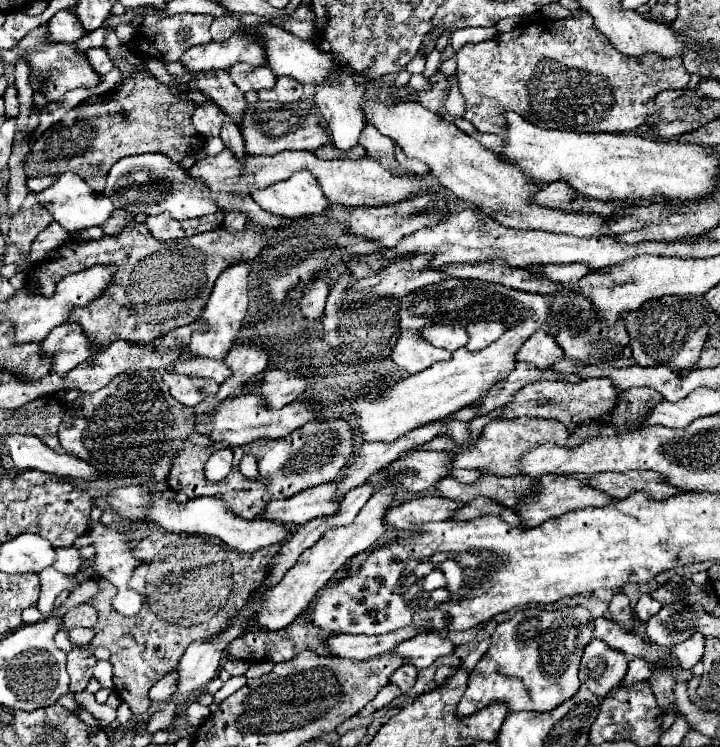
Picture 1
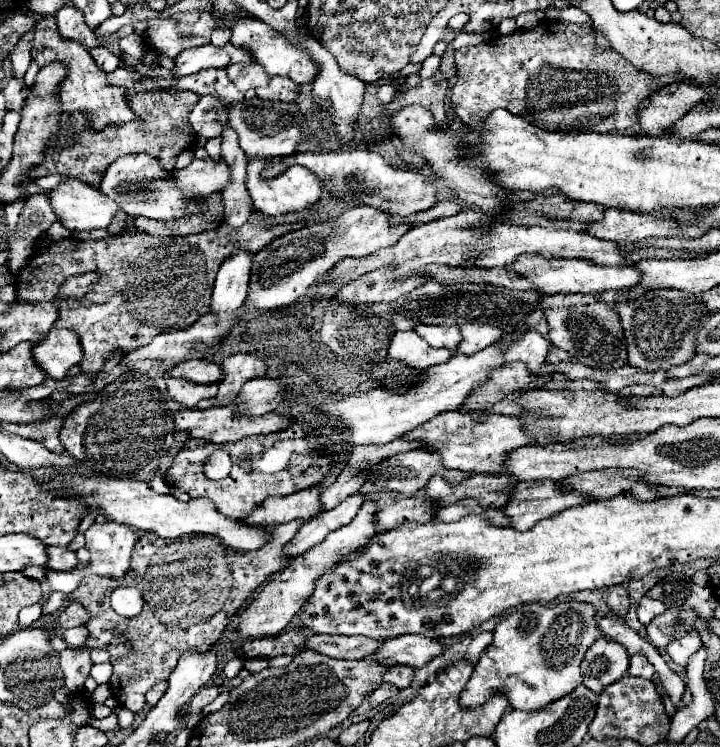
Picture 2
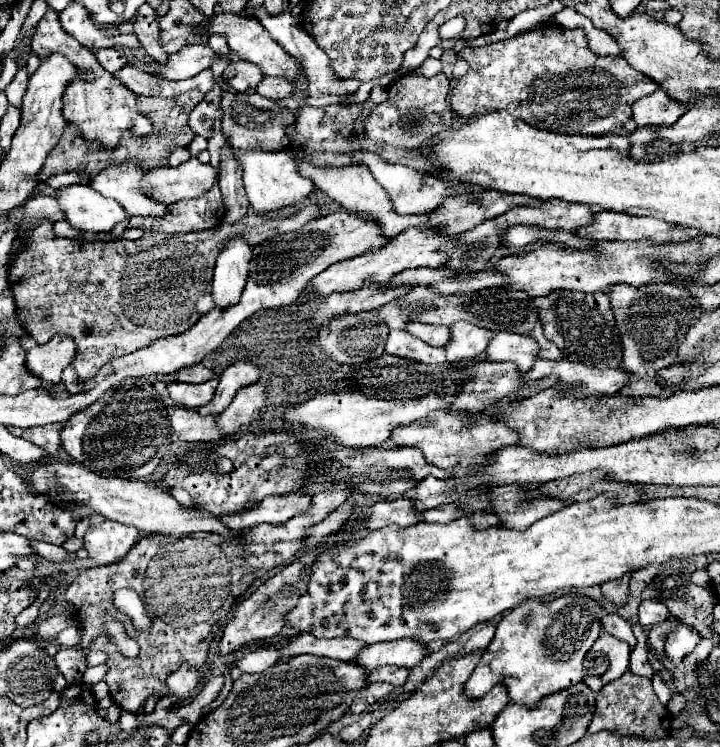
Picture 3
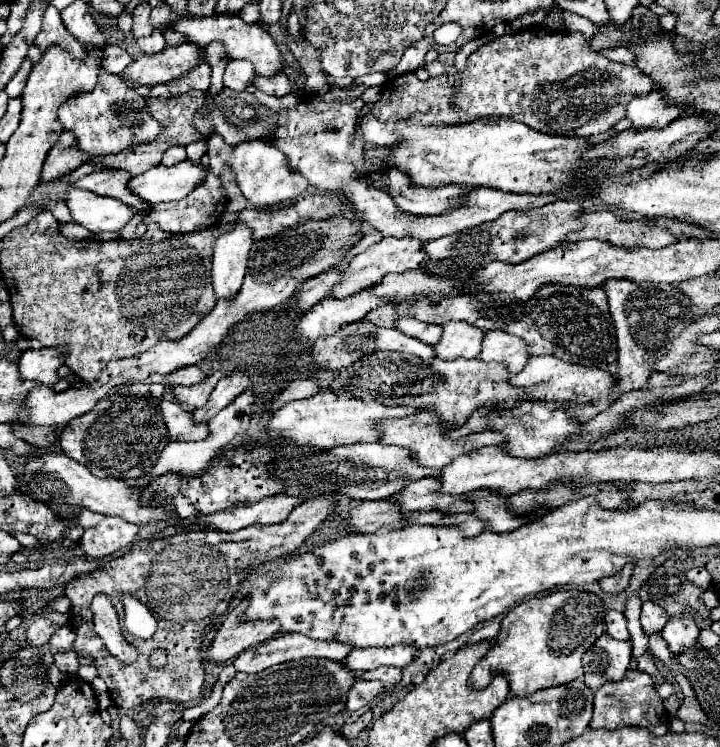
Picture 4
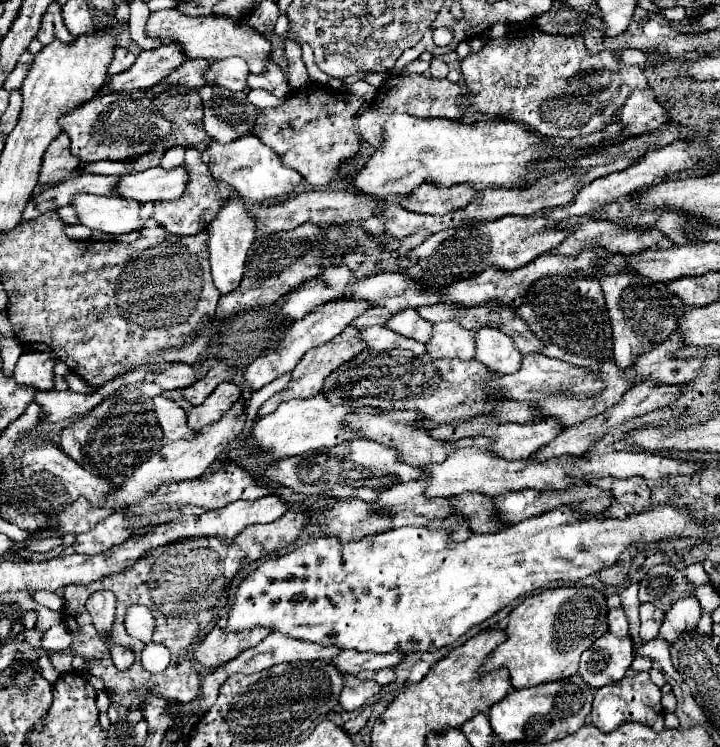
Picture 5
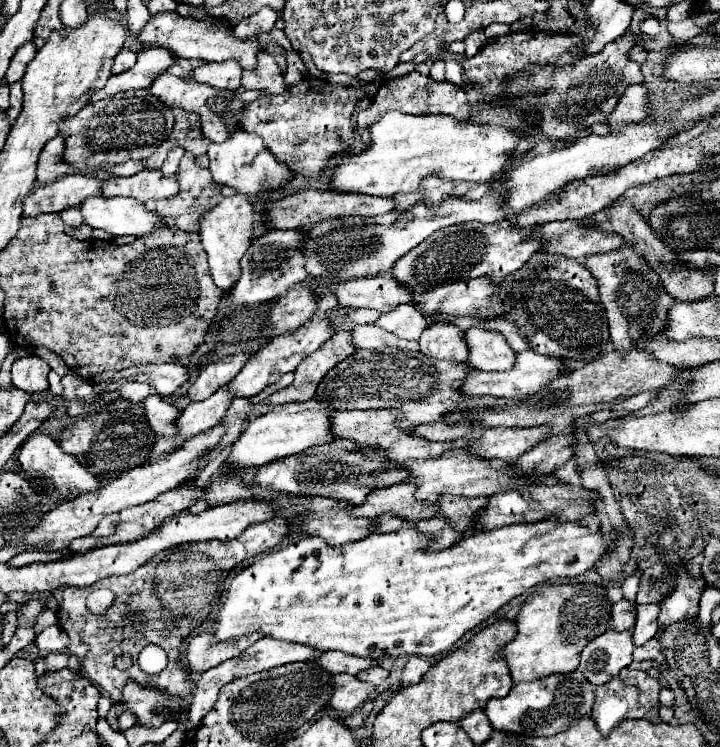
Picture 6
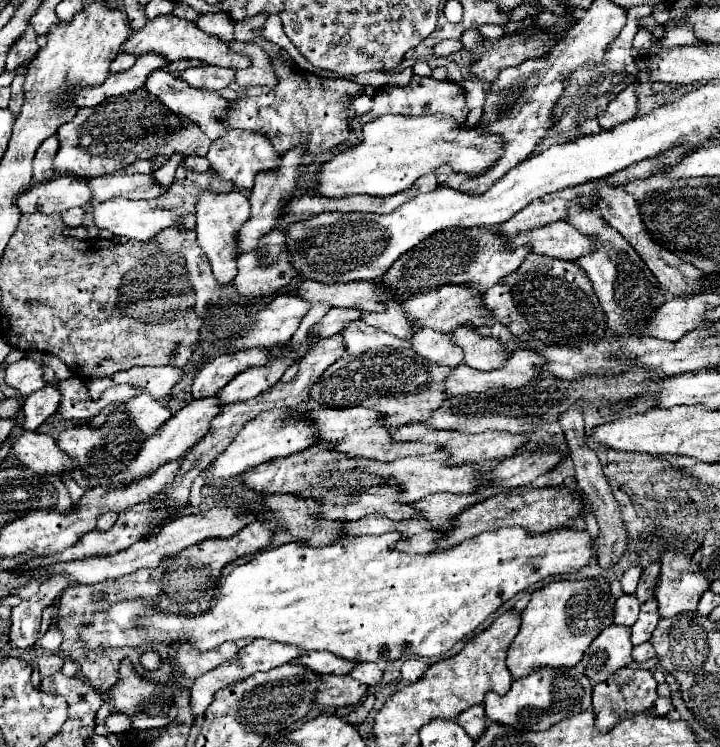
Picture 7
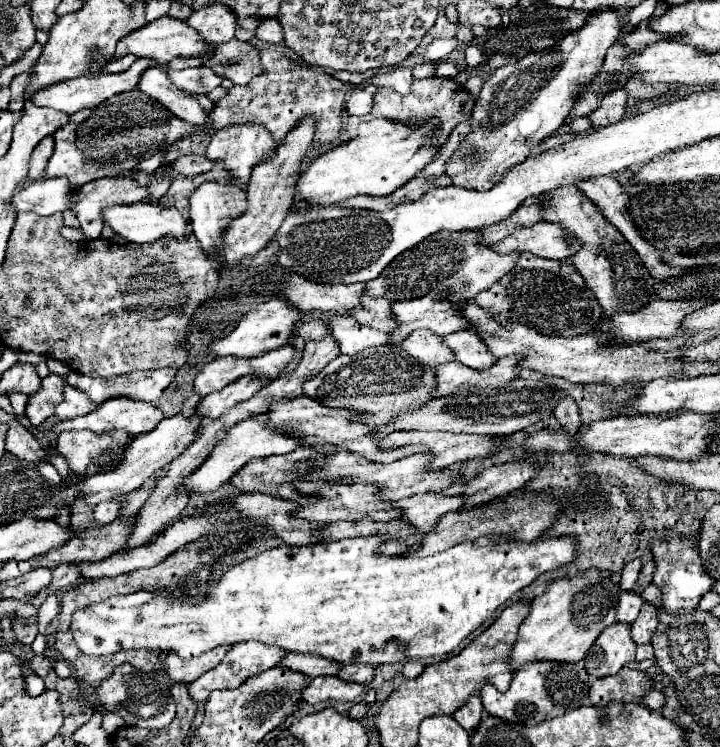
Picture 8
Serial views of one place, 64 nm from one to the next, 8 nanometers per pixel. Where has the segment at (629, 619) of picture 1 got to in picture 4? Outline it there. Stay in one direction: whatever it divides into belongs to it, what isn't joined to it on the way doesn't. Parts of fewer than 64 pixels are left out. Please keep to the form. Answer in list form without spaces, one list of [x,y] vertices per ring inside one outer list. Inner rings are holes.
[[[626,564],[626,568],[622,568],[622,572],[618,572],[618,576],[608,576],[606,580],[600,580],[602,592],[608,592],[612,596],[622,594],[628,588],[628,582],[630,582],[630,576],[632,576],[632,568],[634,568],[634,564]]]

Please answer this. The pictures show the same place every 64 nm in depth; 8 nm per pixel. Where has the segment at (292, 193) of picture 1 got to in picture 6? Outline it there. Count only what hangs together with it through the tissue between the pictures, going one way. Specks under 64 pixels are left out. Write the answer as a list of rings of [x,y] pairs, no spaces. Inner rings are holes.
[[[234,132],[226,142],[216,144],[212,142],[208,148],[208,156],[210,156],[210,172],[212,178],[218,184],[226,184],[236,188],[240,194],[246,196],[260,196],[262,192],[274,192],[274,190],[282,190],[284,186],[288,186],[296,174],[286,166],[280,164],[274,154],[262,144],[260,136],[254,136],[250,132]]]

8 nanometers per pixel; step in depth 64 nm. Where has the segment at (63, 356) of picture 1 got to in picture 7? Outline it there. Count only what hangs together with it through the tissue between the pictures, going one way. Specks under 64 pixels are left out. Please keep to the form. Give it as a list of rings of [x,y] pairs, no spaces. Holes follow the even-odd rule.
[[[22,358],[6,368],[6,384],[16,388],[22,396],[30,396],[32,392],[46,386],[42,378],[42,364],[32,358]]]

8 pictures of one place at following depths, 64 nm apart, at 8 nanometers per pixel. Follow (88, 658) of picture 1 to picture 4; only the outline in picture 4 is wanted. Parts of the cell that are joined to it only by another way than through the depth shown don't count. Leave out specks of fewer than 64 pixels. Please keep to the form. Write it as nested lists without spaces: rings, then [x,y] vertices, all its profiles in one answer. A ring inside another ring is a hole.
[[[74,650],[56,652],[56,654],[54,654],[54,662],[56,662],[58,670],[60,670],[62,674],[66,674],[68,678],[70,678],[70,676],[76,676],[76,672],[78,672],[78,668],[80,668],[80,658],[78,658],[78,654],[76,654]]]

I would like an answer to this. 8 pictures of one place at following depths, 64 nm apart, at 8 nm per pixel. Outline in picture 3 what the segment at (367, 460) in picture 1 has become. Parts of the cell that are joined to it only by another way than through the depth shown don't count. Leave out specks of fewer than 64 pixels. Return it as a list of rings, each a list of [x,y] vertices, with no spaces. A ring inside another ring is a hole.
[[[336,482],[330,488],[318,492],[312,496],[312,508],[310,512],[298,514],[294,518],[290,518],[286,524],[274,526],[274,524],[260,524],[256,528],[250,530],[250,536],[258,536],[258,542],[252,544],[232,544],[232,542],[224,542],[224,544],[212,544],[206,538],[192,538],[192,536],[182,536],[182,538],[174,538],[170,540],[170,536],[144,536],[142,540],[138,540],[134,544],[134,548],[130,550],[128,558],[122,560],[122,564],[114,564],[110,568],[90,568],[78,574],[78,578],[70,584],[70,590],[66,592],[70,604],[74,604],[78,616],[76,616],[76,624],[82,630],[82,642],[78,644],[84,652],[88,650],[104,650],[108,654],[108,674],[106,674],[106,684],[110,686],[110,696],[112,700],[128,710],[128,712],[136,712],[144,706],[144,702],[148,700],[148,696],[158,694],[159,696],[168,695],[166,680],[152,680],[150,675],[127,675],[127,674],[172,674],[180,664],[190,662],[194,666],[202,666],[204,660],[208,658],[208,648],[214,640],[218,640],[222,636],[222,630],[226,626],[228,620],[228,612],[230,608],[244,596],[244,592],[260,578],[264,578],[264,574],[276,566],[286,566],[296,552],[302,548],[304,542],[304,532],[306,528],[322,522],[334,508],[338,508],[342,502],[346,502],[346,498],[354,492],[354,486],[344,484],[344,482]],[[118,588],[132,588],[140,594],[142,602],[146,604],[146,614],[152,620],[152,628],[146,632],[138,632],[134,630],[132,624],[128,624],[124,614],[118,614],[118,610],[112,606],[112,594]],[[102,612],[112,614],[116,620],[120,620],[126,628],[126,632],[138,642],[140,646],[140,654],[136,658],[124,658],[108,640],[108,636],[104,634],[104,626],[102,626]]]

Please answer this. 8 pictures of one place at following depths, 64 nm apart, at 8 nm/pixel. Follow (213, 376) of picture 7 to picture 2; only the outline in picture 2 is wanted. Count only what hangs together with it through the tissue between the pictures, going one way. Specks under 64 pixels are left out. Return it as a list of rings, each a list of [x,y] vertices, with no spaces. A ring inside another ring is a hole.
[[[166,378],[170,396],[186,408],[194,408],[200,400],[212,398],[218,392],[218,384],[196,384],[186,378]]]

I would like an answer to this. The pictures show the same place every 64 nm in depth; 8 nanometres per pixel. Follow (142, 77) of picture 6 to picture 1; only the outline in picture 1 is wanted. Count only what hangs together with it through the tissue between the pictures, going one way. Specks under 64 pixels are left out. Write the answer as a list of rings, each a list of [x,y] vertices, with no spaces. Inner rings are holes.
[[[236,30],[224,42],[210,42],[202,46],[194,46],[184,52],[182,64],[188,72],[202,70],[228,70],[238,62],[248,62],[254,66],[266,64],[266,48],[262,48],[262,40],[258,36],[248,36],[242,30]]]

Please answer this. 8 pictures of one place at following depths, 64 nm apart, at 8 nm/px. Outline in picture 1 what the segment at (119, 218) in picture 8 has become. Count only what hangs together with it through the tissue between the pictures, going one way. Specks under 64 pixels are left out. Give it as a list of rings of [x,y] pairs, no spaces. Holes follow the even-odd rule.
[[[72,172],[56,176],[56,182],[52,186],[48,186],[42,192],[36,194],[36,200],[68,232],[80,232],[80,230],[90,228],[90,226],[102,226],[108,220],[108,216],[112,214],[112,210],[114,210],[108,196],[94,192],[78,174],[72,174]]]

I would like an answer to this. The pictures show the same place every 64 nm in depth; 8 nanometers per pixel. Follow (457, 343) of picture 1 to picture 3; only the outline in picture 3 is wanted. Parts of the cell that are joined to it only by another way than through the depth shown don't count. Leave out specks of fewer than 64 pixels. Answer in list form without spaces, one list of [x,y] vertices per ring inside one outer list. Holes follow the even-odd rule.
[[[408,324],[406,328],[410,334],[418,336],[420,340],[428,342],[430,346],[446,346],[450,342],[450,328],[448,326],[430,326],[430,324]]]

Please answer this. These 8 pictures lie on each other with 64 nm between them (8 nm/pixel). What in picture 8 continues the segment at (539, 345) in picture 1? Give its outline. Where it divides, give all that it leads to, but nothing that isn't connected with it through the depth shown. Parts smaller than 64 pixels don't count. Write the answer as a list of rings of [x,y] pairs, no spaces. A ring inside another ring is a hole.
[[[458,330],[450,336],[444,336],[444,340],[454,350],[456,360],[474,368],[474,370],[490,368],[492,364],[498,362],[498,358],[494,358],[488,352],[484,340],[474,330]]]

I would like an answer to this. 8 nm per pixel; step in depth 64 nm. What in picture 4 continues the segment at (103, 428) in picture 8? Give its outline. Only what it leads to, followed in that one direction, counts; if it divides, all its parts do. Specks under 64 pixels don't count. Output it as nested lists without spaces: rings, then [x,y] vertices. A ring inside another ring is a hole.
[[[162,400],[160,402],[164,422],[170,430],[170,438],[174,440],[204,440],[208,438],[208,424],[198,424],[192,418],[192,412],[184,410],[176,402]]]

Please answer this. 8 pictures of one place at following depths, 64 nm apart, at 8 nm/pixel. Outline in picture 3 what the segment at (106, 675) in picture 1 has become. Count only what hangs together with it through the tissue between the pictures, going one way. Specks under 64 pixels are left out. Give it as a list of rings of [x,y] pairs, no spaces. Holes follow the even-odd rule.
[[[106,664],[92,666],[92,668],[88,668],[88,670],[84,672],[84,682],[86,682],[86,684],[96,684],[96,682],[100,682],[100,680],[106,676],[106,672],[108,672],[108,666],[106,666]]]

